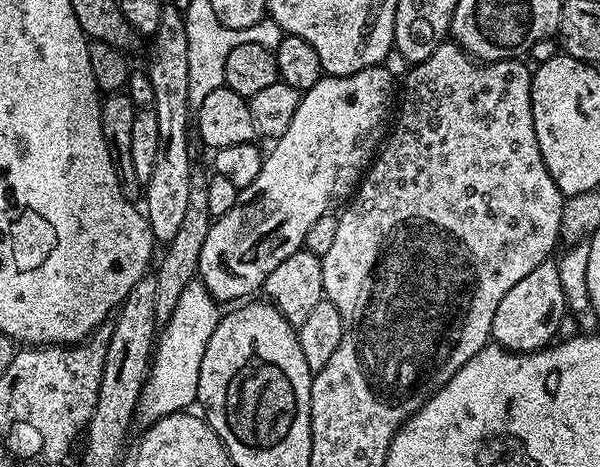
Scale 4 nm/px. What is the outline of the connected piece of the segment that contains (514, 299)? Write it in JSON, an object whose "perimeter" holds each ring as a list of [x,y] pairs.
{"perimeter":[[[552,260],[543,262],[502,296],[494,312],[491,339],[512,353],[532,353],[551,345],[566,313],[567,302],[559,265]]]}

